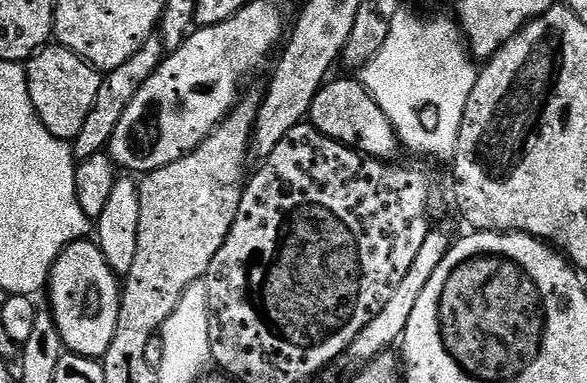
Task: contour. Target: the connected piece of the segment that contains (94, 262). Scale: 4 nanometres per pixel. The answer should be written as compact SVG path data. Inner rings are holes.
M95 241L71 242L60 253L48 275L47 294L47 305L52 308L65 347L84 358L103 359L110 348L110 340L114 340L114 328L118 328L122 282L110 264L106 264L106 256L102 256Z

